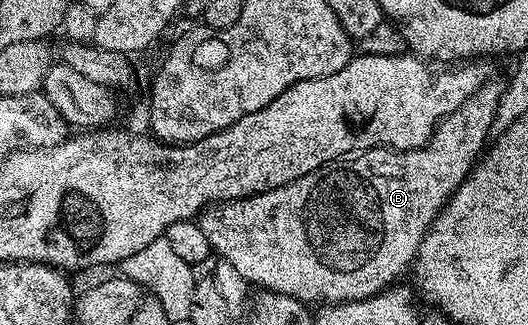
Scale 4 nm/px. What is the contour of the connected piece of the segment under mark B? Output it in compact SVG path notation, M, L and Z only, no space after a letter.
M496 80L482 84L479 92L467 96L451 116L437 125L426 146L418 150L362 150L339 162L320 166L307 176L299 176L291 184L208 207L199 221L210 251L257 288L273 290L306 304L358 302L380 294L412 265L419 244L438 212L482 157L485 140L494 131L493 121L502 91L502 83Z

